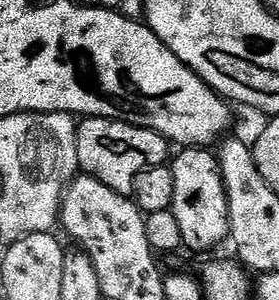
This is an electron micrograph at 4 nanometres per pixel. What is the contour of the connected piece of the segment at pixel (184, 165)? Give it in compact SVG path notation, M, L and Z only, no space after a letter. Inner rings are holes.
M188 147L179 150L169 164L174 182L173 212L180 225L182 246L190 251L210 251L230 238L228 221L228 199L222 174L218 168L218 157L205 147Z

